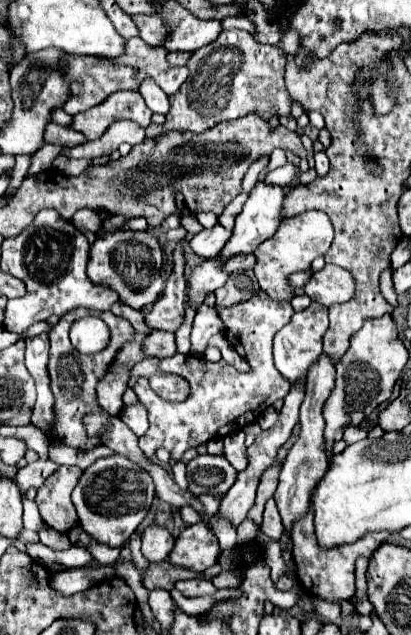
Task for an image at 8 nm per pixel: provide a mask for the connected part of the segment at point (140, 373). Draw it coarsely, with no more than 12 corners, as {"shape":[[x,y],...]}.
{"shape":[[160,357],[134,365],[130,385],[146,377],[166,401],[186,401],[190,383],[164,373]]}

